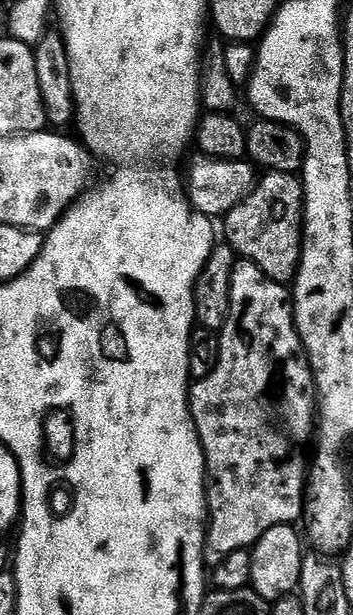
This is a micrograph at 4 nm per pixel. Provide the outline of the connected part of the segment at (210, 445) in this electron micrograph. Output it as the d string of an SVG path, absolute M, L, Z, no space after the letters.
M245 259L234 262L232 271L232 295L230 296L230 310L226 326L220 330L218 341L218 362L214 365L210 377L202 377L193 382L188 394L190 402L190 414L194 420L194 430L202 444L202 450L206 456L206 472L209 481L206 487L206 508L208 510L208 524L206 527L206 552L204 560L207 566L215 567L226 556L241 549L249 550L266 531L277 525L294 525L298 516L304 513L304 494L308 484L308 457L306 461L306 444L310 436L316 433L316 414L318 411L318 389L314 386L314 372L310 366L310 360L305 347L298 334L298 328L294 322L294 303L292 293L287 286L279 281L273 281L256 263Z

